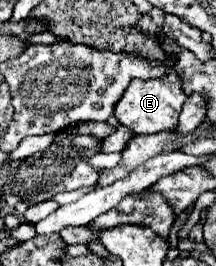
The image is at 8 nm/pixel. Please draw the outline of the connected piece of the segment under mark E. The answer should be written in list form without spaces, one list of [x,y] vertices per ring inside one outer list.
[[[172,67],[172,73],[166,73],[164,77],[156,79],[132,79],[128,89],[124,91],[124,97],[116,103],[114,115],[116,119],[132,129],[134,133],[158,133],[158,131],[172,131],[178,123],[178,113],[182,109],[182,103],[186,101],[184,91],[180,89],[178,73]]]

